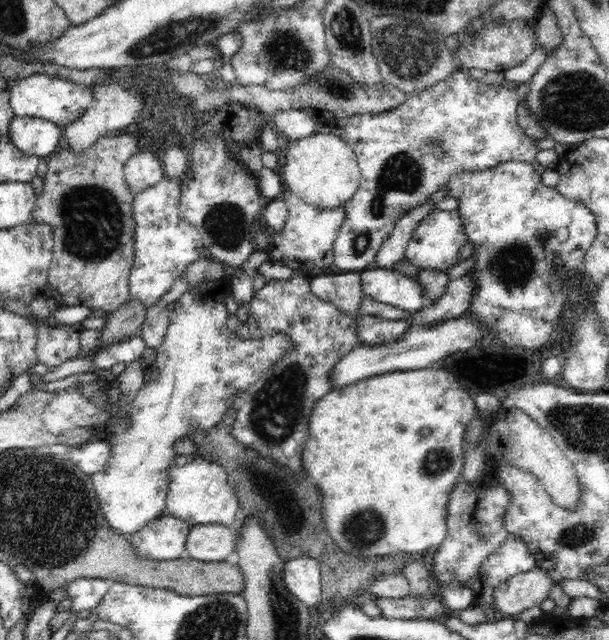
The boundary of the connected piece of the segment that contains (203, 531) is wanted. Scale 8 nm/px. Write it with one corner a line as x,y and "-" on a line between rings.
199,524
191,526
185,543
188,557
202,562
225,560
236,551
236,526

